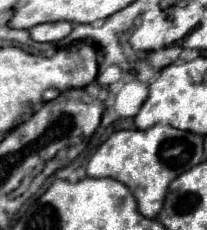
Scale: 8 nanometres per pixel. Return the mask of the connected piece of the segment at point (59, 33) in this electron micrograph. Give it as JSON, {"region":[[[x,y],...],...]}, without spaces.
{"region":[[[66,21],[38,24],[38,26],[32,26],[28,32],[30,32],[30,38],[36,42],[58,42],[66,38],[75,25],[77,24]]]}

